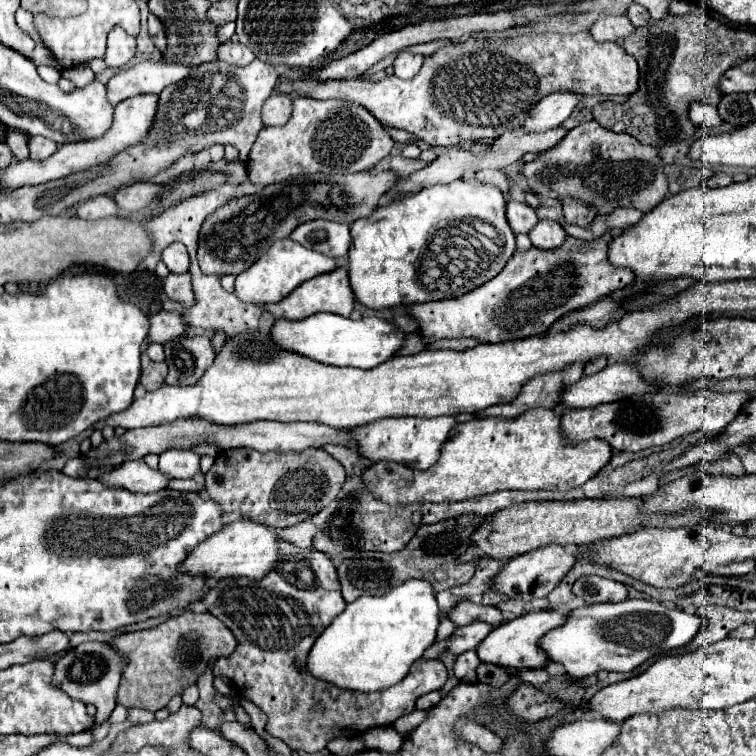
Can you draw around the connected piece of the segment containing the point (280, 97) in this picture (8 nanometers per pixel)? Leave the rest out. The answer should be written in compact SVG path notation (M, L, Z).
M272 94L262 108L264 126L284 126L292 112L292 96L288 94Z

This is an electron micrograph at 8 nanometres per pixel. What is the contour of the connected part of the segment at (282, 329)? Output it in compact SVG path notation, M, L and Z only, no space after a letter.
M322 312L312 314L304 320L274 320L272 340L280 344L280 348L288 348L288 352L300 352L316 362L324 362L328 366L354 366L354 368L374 368L384 360L390 360L402 346L404 334L396 330L392 324L380 318L342 318L338 314Z

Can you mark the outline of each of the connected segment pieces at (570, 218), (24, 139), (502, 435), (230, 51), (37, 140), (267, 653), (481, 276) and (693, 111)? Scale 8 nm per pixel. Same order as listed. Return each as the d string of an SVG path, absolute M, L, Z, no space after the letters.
M562 198L562 208L564 208L564 216L566 216L566 224L578 224L582 228L590 226L590 222L596 216L596 210L586 206L580 200L574 198Z
M8 130L6 144L10 146L10 150L12 150L12 154L14 154L16 160L24 160L24 158L28 158L28 136L26 136L26 134Z
M534 408L514 420L490 418L490 420L470 420L464 424L456 424L452 436L442 444L440 458L436 466L430 470L414 470L406 468L396 462L376 462L364 470L362 482L366 490L376 496L376 500L386 502L390 506L396 504L414 504L414 502L460 502L466 498L476 498L484 494L492 494L496 490L572 490L592 476L598 474L610 462L610 444L604 440L588 440L576 446L568 446L562 430L560 430L560 416L554 410Z
M228 40L226 44L222 44L222 48L218 48L218 60L228 62L228 64L236 64L236 66L246 66L254 60L256 56L252 54L252 50L248 50L246 46L242 46L240 42Z
M32 136L30 138L30 158L32 160L44 160L56 152L58 144L44 136Z
M280 540L280 560L278 560L278 564L276 564L276 568L272 570L272 572L268 572L268 576L264 576L264 580L248 580L248 578L224 578L224 580L220 580L214 588L210 588L210 592L202 598L204 600L204 604L206 604L206 608L208 608L208 612L212 614L212 616L216 616L218 620L222 620L230 630L232 630L232 634L236 636L236 640L238 640L238 646L236 646L236 650L230 654L230 656L226 656L226 658L218 658L216 660L216 664L214 664L214 674L216 676L226 676L228 680L232 680L234 684L236 684L236 688L240 690L240 694L242 694L242 698L246 698L246 700L250 700L254 706L258 706L266 716L268 716L268 724L266 724L266 732L270 734L270 736L274 736L274 738L280 738L280 740L284 740L292 750L304 750L304 752L320 752L320 750L324 750L326 748L326 744L328 744L328 740L334 740L334 738L340 738L340 736L352 736L352 734L360 734L360 732L366 732L366 730L370 730L370 728L376 728L376 726L390 726L390 724L394 724L394 720L398 720L400 716L406 716L406 714L410 714L414 708L416 708L416 700L420 698L420 696L424 696L424 694L428 694L428 692L432 692L432 690L440 690L442 686L444 686L444 682L446 682L446 668L444 668L444 664L440 662L440 660L416 660L414 664L412 664L412 668L410 668L410 672L406 674L406 678L402 680L402 682L398 682L398 684L394 684L394 686L390 686L390 688L386 688L386 690L378 690L378 692L368 692L368 694L364 694L364 692L352 692L352 690L340 690L340 688L336 688L334 684L328 684L328 682L324 682L324 680L318 680L318 678L314 678L314 676L310 676L308 672L306 672L306 656L308 656L308 652L310 652L310 648L312 648L312 644L316 642L316 638L324 632L324 628L346 608L346 602L344 602L344 598L342 598L342 594L340 594L340 582L338 582L338 574L336 574L336 566L332 564L332 560L326 556L326 554L322 554L322 552L318 552L318 550L304 550L304 548L296 548L296 546L292 546L290 542L284 542L284 540Z
M456 180L452 184L438 184L438 186L428 186L422 188L416 194L404 196L396 202L390 202L386 206L378 206L374 210L372 216L368 218L360 218L352 224L352 246L348 252L348 272L350 272L350 286L354 290L354 296L358 298L358 302L366 308L392 308L392 306L402 306L402 304L416 304L416 302L430 302L430 300L448 300L448 298L458 298L482 284L486 284L488 280L492 280L494 276L498 276L502 272L502 268L506 266L506 262L514 256L516 252L516 236L512 232L512 228L508 228L508 220L506 220L506 198L502 196L502 192L492 186L492 184L468 184L464 180Z
M694 100L690 104L690 120L696 126L720 126L722 124L722 120L716 112L716 106L702 102L702 100Z

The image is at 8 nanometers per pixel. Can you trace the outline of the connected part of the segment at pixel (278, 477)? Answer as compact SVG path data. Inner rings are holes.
M236 448L216 456L214 466L206 472L206 494L220 504L224 512L238 510L244 518L260 520L260 524L288 528L328 506L338 496L344 480L346 472L342 464L320 448L308 448L306 452L258 452L252 448Z

